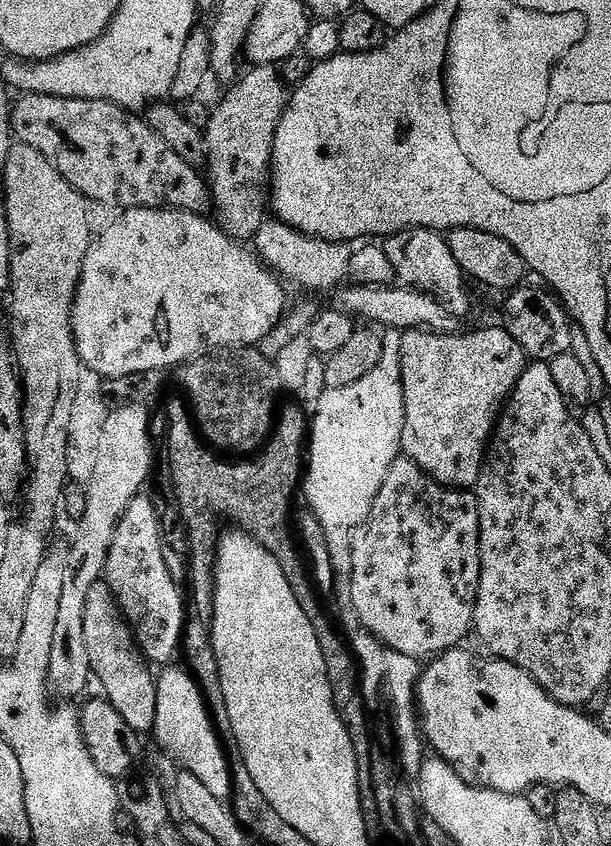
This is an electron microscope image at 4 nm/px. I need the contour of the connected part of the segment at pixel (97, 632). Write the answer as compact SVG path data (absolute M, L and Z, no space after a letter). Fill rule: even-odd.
M107 582L90 586L90 594L86 598L86 618L82 618L82 623L86 625L86 654L90 654L95 679L100 679L104 687L103 695L136 733L151 733L156 726L158 710L154 668L136 643L136 635Z

